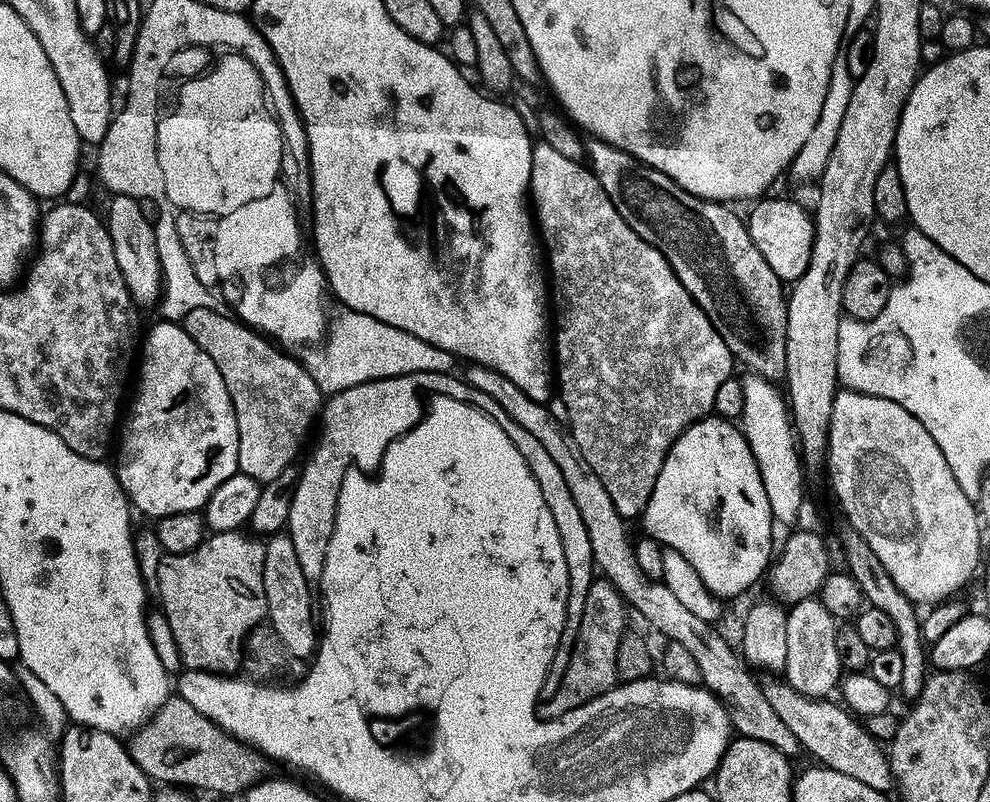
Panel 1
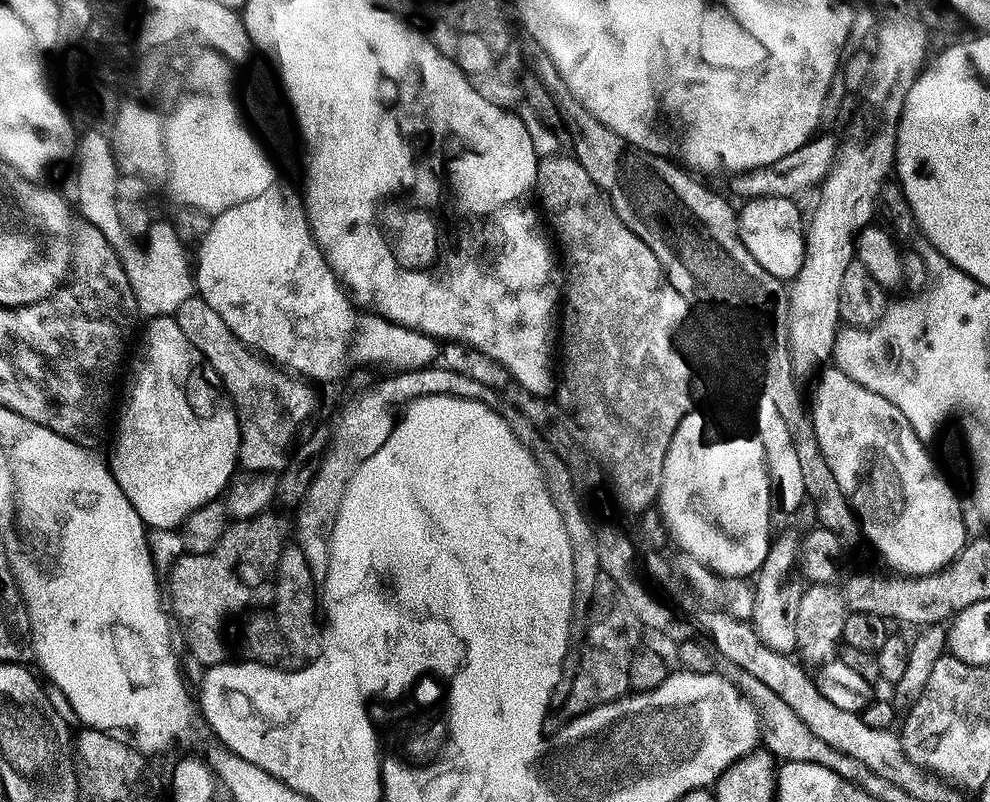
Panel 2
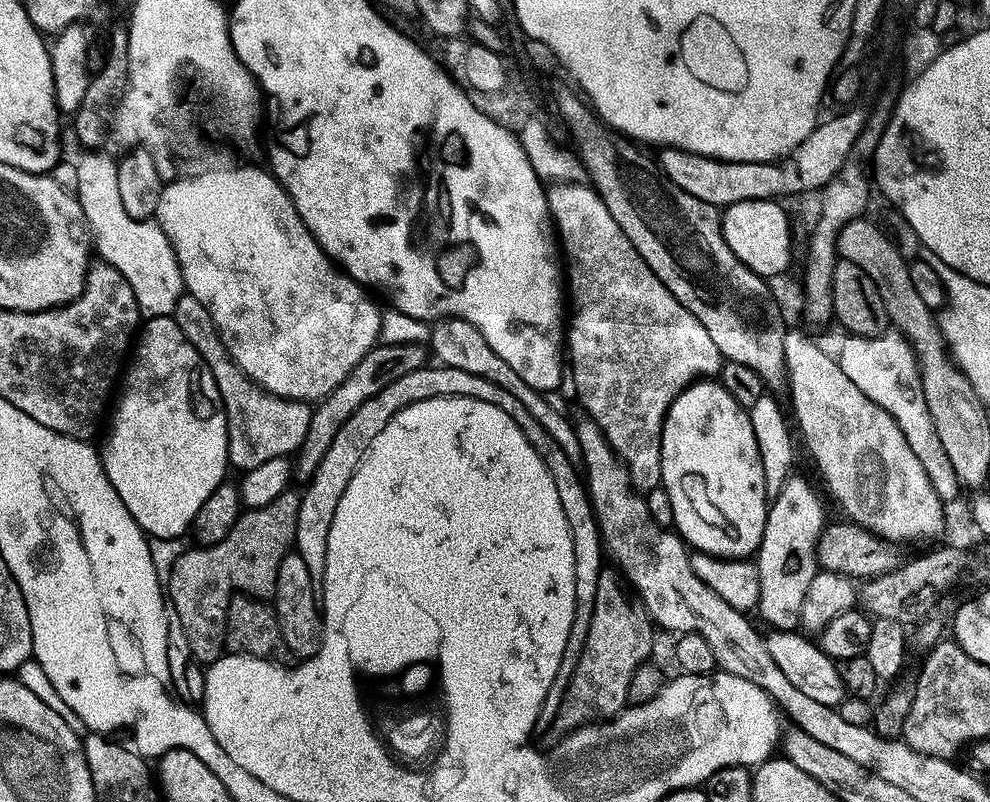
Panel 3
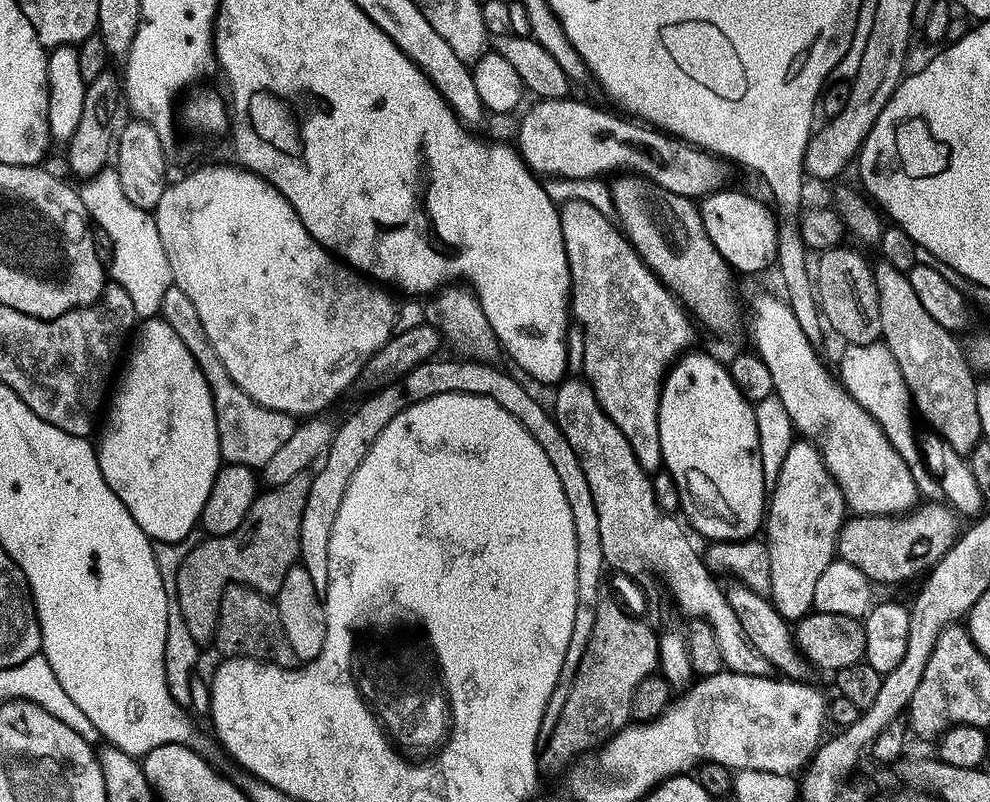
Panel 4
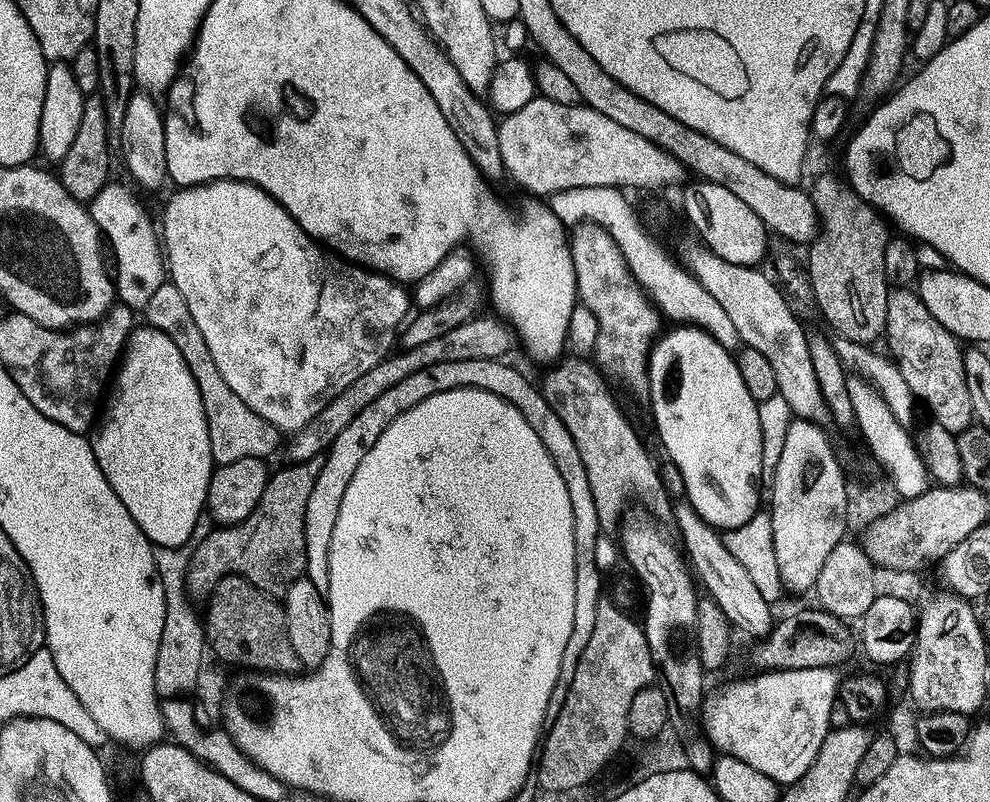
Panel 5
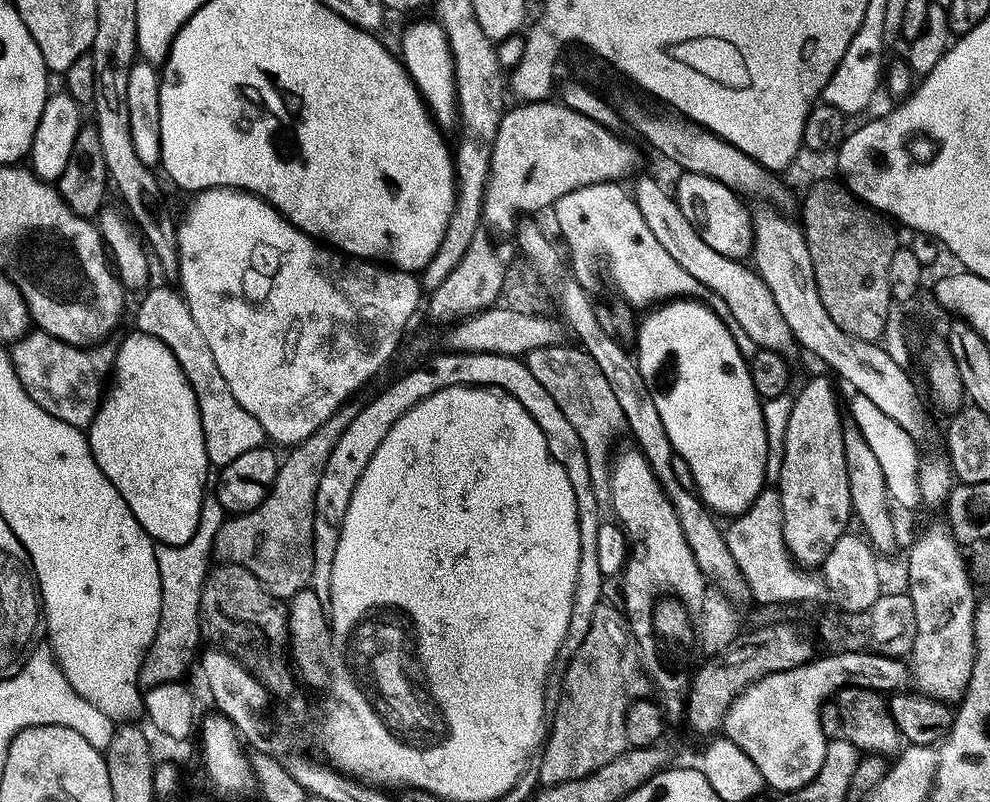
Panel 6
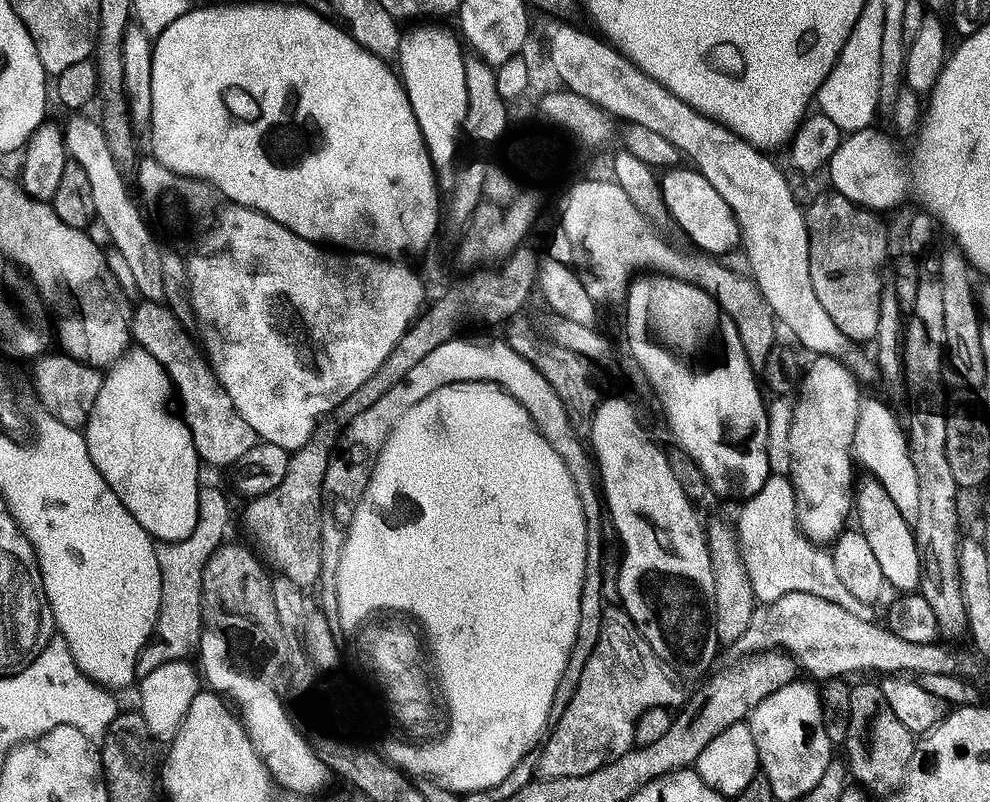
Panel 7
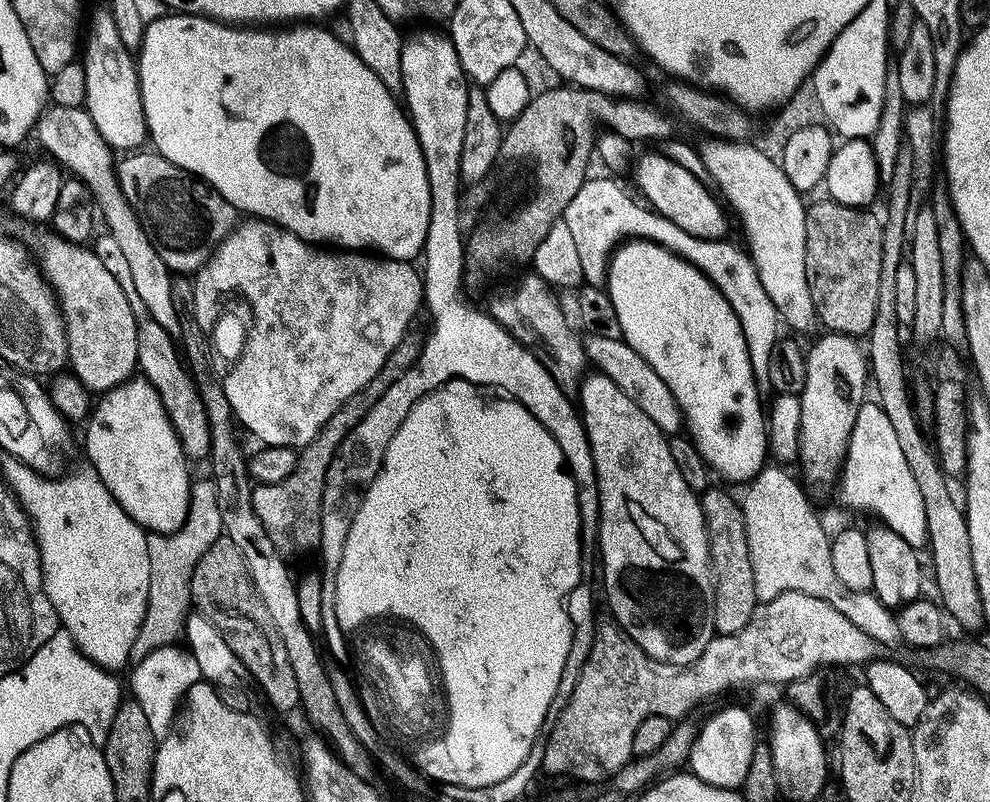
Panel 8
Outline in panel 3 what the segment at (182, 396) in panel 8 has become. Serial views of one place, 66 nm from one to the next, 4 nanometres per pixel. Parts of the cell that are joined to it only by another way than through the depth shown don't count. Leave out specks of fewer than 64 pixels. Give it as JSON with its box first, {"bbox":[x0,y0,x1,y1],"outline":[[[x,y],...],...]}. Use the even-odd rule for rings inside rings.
{"bbox":[174,294,312,470],"outline":[[[187,294],[180,296],[174,315],[178,326],[182,326],[182,334],[190,338],[194,350],[202,354],[210,374],[214,374],[214,382],[228,419],[229,465],[233,469],[247,470],[262,466],[262,462],[270,462],[270,458],[299,453],[306,430],[310,430],[312,408],[305,401],[287,400],[258,387],[230,358],[206,306],[202,306],[198,298]]]}

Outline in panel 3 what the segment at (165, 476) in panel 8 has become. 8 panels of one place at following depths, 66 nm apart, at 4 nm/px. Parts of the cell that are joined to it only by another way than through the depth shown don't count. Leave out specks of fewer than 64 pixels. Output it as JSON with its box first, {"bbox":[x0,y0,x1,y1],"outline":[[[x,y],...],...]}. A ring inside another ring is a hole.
{"bbox":[99,315,230,540],"outline":[[[175,315],[145,319],[131,356],[132,365],[122,376],[124,389],[112,416],[112,429],[104,440],[104,448],[102,444],[99,449],[100,461],[106,478],[110,478],[110,486],[118,490],[118,498],[122,498],[140,529],[149,537],[172,540],[191,529],[192,519],[198,514],[202,502],[214,494],[218,485],[225,483],[224,471],[230,468],[228,419],[214,374],[210,374],[202,354],[194,350],[190,338],[182,334],[182,326],[178,326]]]}

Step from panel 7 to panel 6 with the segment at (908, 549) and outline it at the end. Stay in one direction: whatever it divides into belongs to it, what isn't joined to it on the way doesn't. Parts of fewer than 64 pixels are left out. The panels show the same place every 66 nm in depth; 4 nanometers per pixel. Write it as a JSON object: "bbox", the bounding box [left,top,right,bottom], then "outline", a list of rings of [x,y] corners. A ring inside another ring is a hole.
{"bbox":[843,416,896,555],"outline":[[[848,416],[843,419],[843,449],[846,450],[847,481],[850,484],[850,496],[853,513],[860,520],[863,533],[877,553],[884,555],[896,546],[896,526],[890,514],[890,497],[886,488],[885,474],[874,450],[862,437],[862,432],[853,419]]]}

